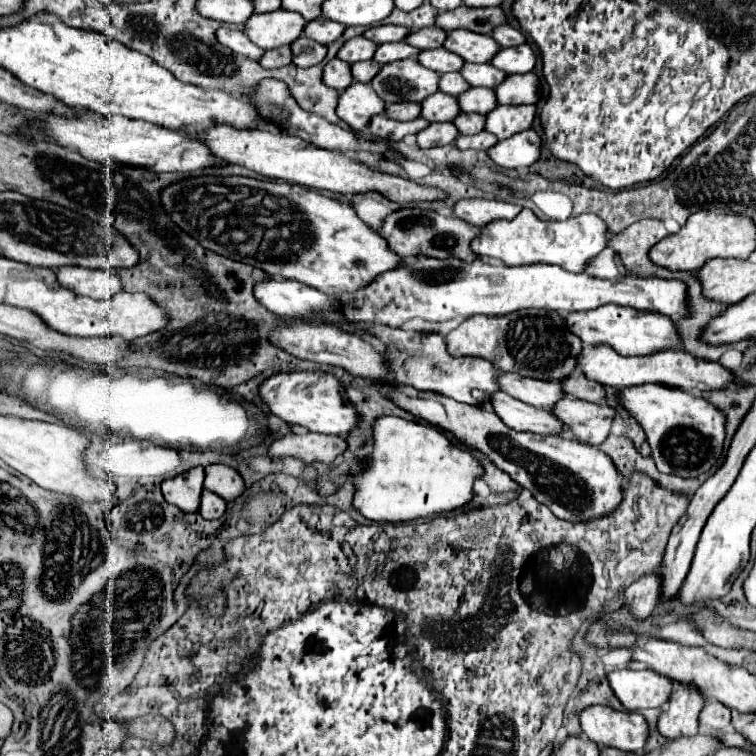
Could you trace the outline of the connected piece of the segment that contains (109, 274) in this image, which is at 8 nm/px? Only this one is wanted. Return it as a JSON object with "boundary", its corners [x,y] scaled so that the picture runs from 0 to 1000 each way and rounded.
{"boundary":[[[86,351],[86,353],[75,353],[73,364],[81,380],[123,396],[144,396],[149,393],[149,388],[160,385],[160,372],[149,358]]]}

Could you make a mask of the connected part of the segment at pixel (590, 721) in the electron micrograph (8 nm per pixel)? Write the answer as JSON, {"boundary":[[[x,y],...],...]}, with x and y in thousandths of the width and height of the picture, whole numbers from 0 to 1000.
{"boundary":[[[779,933],[766,943],[769,967],[790,985],[845,996],[856,978],[856,956],[845,943],[813,940],[803,933]]]}

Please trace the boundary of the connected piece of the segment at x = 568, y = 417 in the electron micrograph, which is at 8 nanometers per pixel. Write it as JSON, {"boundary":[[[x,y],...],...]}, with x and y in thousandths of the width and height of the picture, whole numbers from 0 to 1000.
{"boundary":[[[745,525],[726,546],[745,560],[745,567],[755,573],[758,581],[774,589],[795,589],[806,575],[813,541],[806,536],[795,538],[779,530]]]}

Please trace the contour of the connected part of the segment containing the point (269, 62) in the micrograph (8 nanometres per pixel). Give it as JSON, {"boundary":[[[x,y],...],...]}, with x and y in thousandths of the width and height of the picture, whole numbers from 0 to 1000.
{"boundary":[[[366,62],[366,65],[353,65],[348,70],[348,75],[343,78],[343,86],[345,89],[374,89],[374,86],[382,86],[385,83],[385,65],[382,62]]]}

